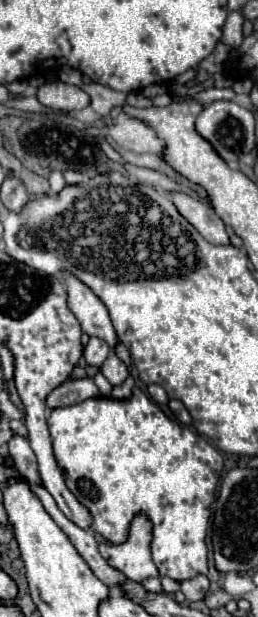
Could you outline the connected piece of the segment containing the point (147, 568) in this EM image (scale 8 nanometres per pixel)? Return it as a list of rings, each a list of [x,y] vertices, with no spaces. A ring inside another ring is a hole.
[[[139,514],[133,520],[131,532],[129,532],[129,540],[125,544],[101,544],[99,552],[101,556],[115,568],[119,568],[129,580],[133,582],[143,582],[149,576],[155,576],[161,580],[163,590],[167,594],[175,594],[179,590],[179,582],[171,580],[171,578],[163,578],[159,576],[159,570],[155,566],[155,562],[151,560],[151,552],[149,552],[149,542],[151,542],[151,526],[149,520]]]

